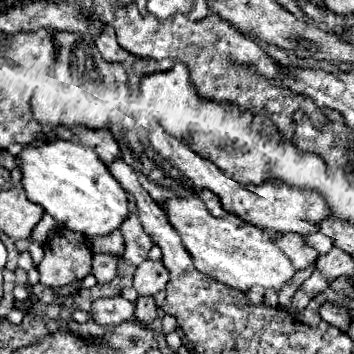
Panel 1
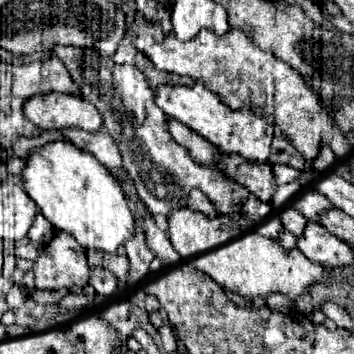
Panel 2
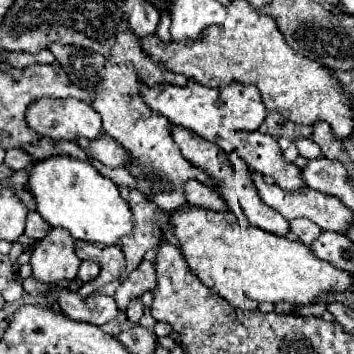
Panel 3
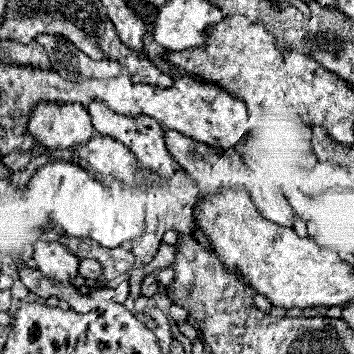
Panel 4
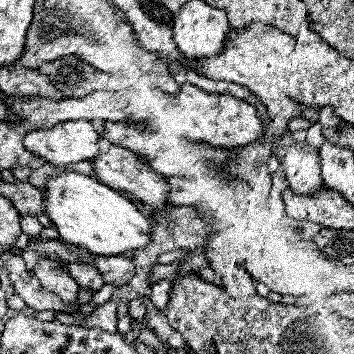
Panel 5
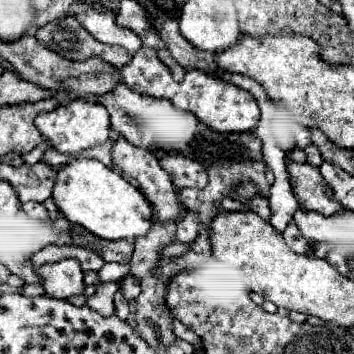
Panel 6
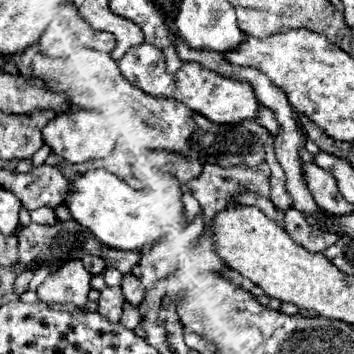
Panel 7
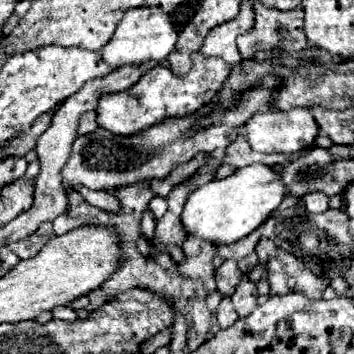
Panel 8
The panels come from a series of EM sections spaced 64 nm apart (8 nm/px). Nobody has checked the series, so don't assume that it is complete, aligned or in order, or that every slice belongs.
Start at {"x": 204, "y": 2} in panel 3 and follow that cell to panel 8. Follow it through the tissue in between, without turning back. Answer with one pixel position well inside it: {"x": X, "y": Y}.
{"x": 143, "y": 35}

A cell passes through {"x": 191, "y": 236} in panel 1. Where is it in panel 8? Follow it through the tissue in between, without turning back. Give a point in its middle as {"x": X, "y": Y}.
{"x": 71, "y": 264}

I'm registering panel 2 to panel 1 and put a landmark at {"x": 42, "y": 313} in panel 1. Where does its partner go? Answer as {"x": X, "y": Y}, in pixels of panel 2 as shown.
{"x": 35, "y": 319}

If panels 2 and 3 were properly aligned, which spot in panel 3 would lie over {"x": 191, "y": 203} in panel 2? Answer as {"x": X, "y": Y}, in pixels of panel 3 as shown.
{"x": 190, "y": 196}

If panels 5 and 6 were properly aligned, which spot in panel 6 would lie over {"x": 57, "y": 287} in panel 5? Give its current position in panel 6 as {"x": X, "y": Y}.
{"x": 53, "y": 267}

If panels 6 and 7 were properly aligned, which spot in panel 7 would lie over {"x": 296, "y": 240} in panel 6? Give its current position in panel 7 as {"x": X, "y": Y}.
{"x": 292, "y": 233}

